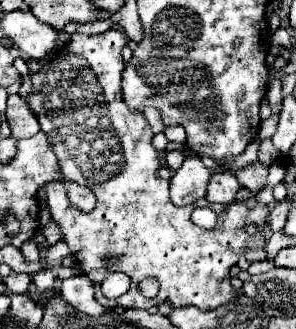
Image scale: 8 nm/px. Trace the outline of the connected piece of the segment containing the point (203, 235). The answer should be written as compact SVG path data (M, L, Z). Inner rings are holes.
M108 30L108 32L96 34L96 36L88 36L88 34L78 34L78 32L76 32L76 34L70 36L70 42L68 42L62 50L54 52L52 58L44 60L42 68L40 68L36 74L30 76L30 80L32 80L32 92L26 96L26 104L30 106L30 110L34 112L34 116L38 118L40 130L46 130L46 136L48 136L50 146L78 146L78 168L62 168L62 176L64 176L66 180L70 180L70 182L78 182L78 184L82 184L82 186L88 186L88 188L96 194L96 198L98 198L96 208L94 208L90 214L78 212L76 208L70 206L68 200L48 200L48 210L50 210L50 214L52 214L52 220L58 224L58 228L60 228L60 232L62 232L62 242L66 242L68 248L70 248L70 254L72 254L76 266L78 266L82 272L86 272L96 284L102 282L102 280L106 278L106 274L110 274L110 272L124 272L124 274L128 274L128 276L132 278L130 294L124 294L124 296L120 296L120 298L116 298L116 300L108 300L108 298L98 290L98 292L96 292L96 300L98 300L102 306L108 308L108 304L112 304L112 308L114 308L114 306L122 306L122 308L150 308L150 306L154 306L156 302L172 302L174 308L178 308L178 306L196 306L196 308L200 308L200 310L214 310L214 308L218 308L220 304L226 304L226 302L230 302L230 300L236 296L236 290L230 286L230 268L238 262L240 254L246 252L248 248L262 248L262 246L264 246L264 234L258 232L256 236L248 236L248 234L244 232L244 224L254 222L256 226L262 226L262 224L266 222L266 216L268 216L268 206L266 206L266 204L260 204L260 202L256 200L256 194L254 194L254 192L252 192L250 198L246 198L246 200L242 200L242 202L234 200L232 204L226 204L226 206L224 206L224 204L210 204L206 198L200 198L198 202L188 204L188 206L184 206L184 208L172 204L170 194L168 194L168 180L162 180L162 178L158 176L160 156L158 156L156 148L152 146L152 136L154 136L154 134L152 134L152 130L148 128L148 122L146 122L144 114L142 114L142 112L136 112L136 110L130 110L128 104L126 104L124 98L122 98L122 88L120 88L120 84L122 84L122 72L124 72L124 60L122 60L122 48L124 48L124 46L126 46L126 36L124 36L124 32L120 32L120 30ZM198 206L210 206L210 208L218 214L218 224L216 224L216 228L204 230L204 228L198 228L198 226L190 220L192 210L198 208ZM106 252L124 256L124 260L114 260L112 264L106 266L106 264L102 262L102 258L100 258L100 256L104 256ZM144 278L156 278L158 284L160 284L160 292L158 292L158 296L152 298L152 300L144 298L142 292L138 290L138 284L140 284Z

